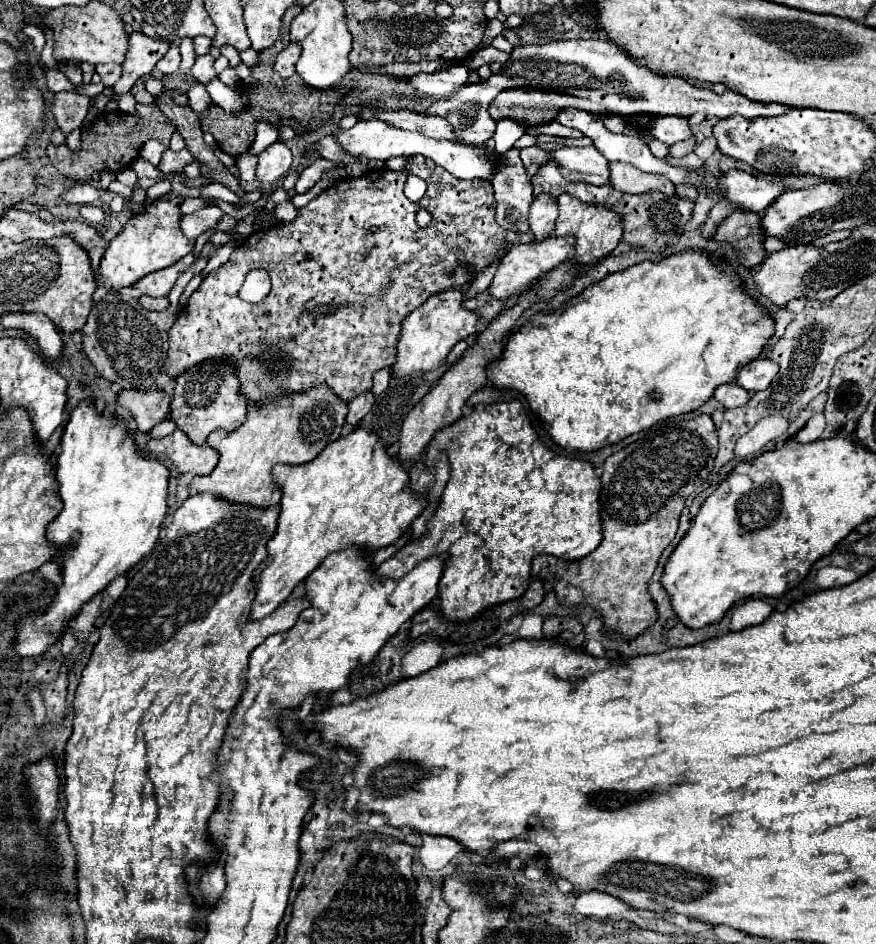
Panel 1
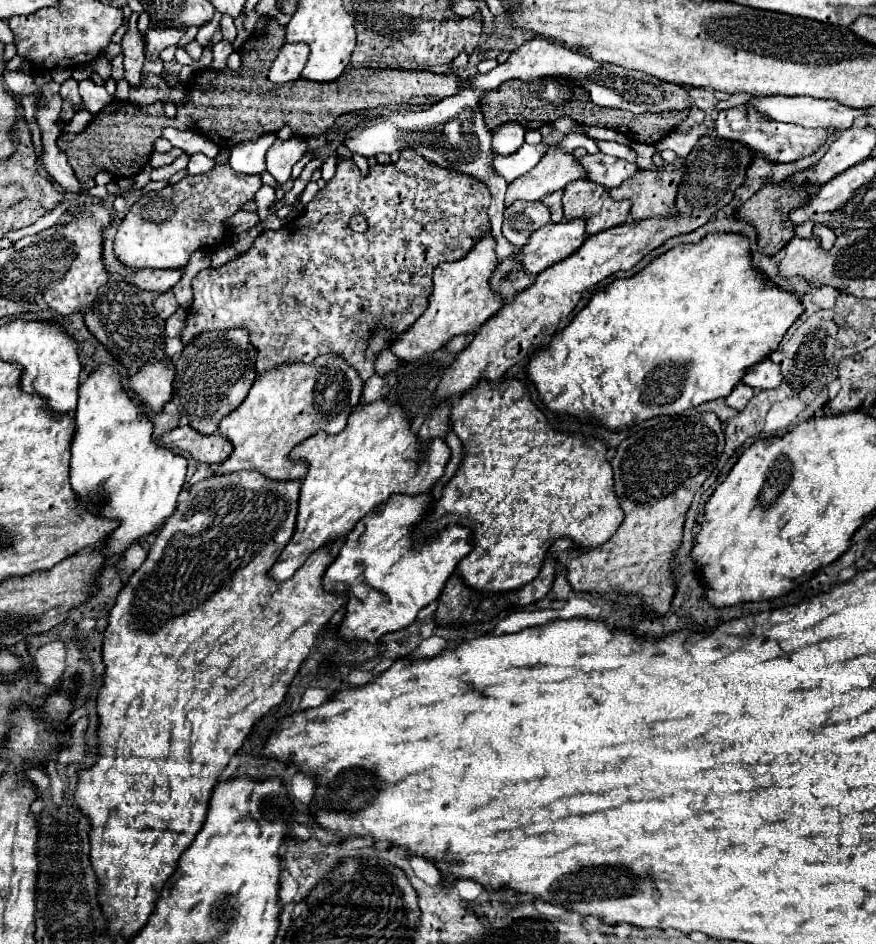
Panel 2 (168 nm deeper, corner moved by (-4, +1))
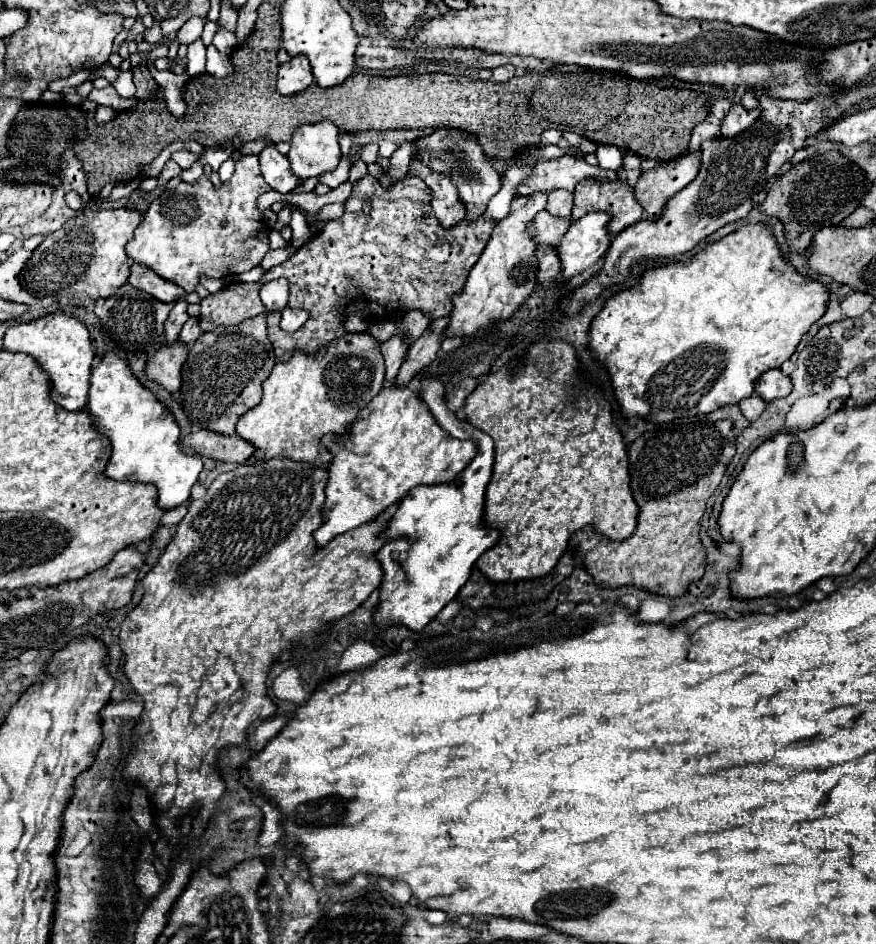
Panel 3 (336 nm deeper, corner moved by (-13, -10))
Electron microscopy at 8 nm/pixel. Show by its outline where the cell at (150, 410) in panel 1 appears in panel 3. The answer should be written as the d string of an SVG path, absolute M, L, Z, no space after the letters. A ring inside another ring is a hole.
M180 339L172 345L164 345L156 351L154 359L146 365L148 379L164 385L170 393L176 393L180 389L180 369L186 361L188 345Z

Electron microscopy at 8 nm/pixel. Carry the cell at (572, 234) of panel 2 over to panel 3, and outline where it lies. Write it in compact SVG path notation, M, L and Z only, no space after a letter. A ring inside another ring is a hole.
M592 211L572 223L572 227L558 245L562 275L566 279L580 275L604 257L612 243L612 235L608 233L608 221L608 213Z

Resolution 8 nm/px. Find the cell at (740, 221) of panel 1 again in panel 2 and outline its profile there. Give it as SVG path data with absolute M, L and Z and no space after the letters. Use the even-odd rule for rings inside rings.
M765 184L755 196L751 196L737 210L737 218L743 220L743 222L753 224L753 228L757 230L757 246L759 246L759 252L763 252L767 256L777 254L795 236L795 232L793 232L795 230L795 224L789 220L789 212L793 208L803 206L807 202L807 198L817 192L817 186L807 184L803 190L799 190L795 194L789 194L789 192L793 192L793 190L789 190L785 184Z

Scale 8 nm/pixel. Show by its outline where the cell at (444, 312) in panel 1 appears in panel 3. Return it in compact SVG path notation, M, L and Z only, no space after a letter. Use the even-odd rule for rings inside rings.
M534 193L530 197L518 197L512 201L512 211L506 219L498 221L492 229L492 237L486 249L480 255L480 261L472 267L468 281L460 295L454 295L454 309L450 313L450 325L444 331L444 337L464 337L474 335L476 329L490 325L498 319L508 319L532 293L536 285L536 247L534 235L528 227L534 221L534 215L546 209L548 193Z

